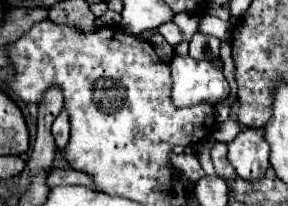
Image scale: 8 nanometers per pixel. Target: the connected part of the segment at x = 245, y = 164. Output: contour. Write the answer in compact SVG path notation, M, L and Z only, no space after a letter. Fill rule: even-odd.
M244 129L228 143L228 161L246 181L260 181L268 169L268 143L262 129Z

